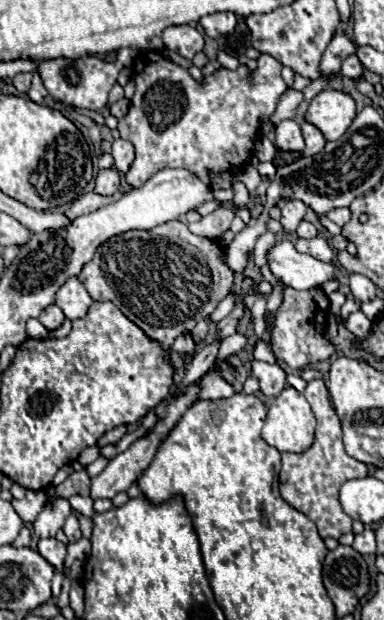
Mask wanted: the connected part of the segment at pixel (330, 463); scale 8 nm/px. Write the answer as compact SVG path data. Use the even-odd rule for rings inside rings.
M322 379L310 381L304 391L304 397L312 405L312 411L318 421L316 435L310 449L302 453L286 453L286 451L282 453L282 469L278 475L280 495L288 505L304 513L318 527L318 533L322 539L326 537L340 539L340 535L352 531L352 519L348 519L348 515L342 511L338 501L338 491L344 481L368 477L368 465L362 461L356 461L344 451L340 421L336 411L330 405L330 397L324 381Z

